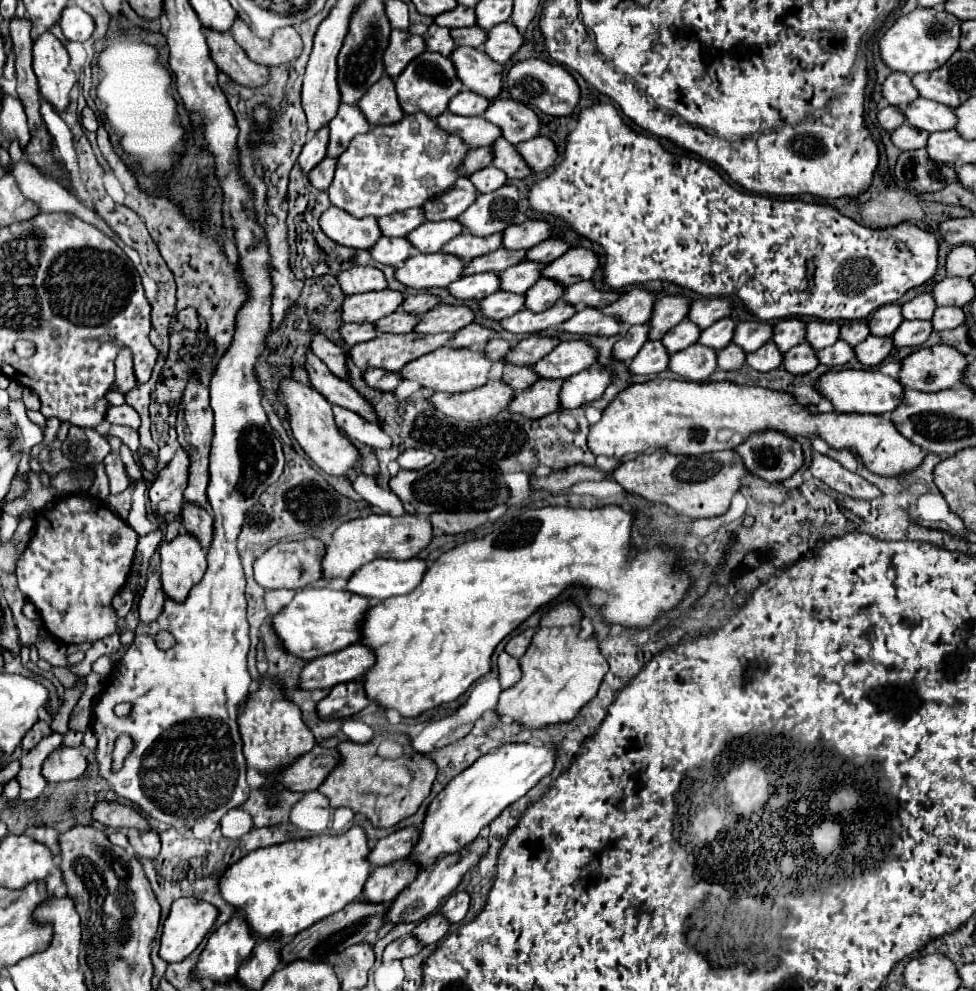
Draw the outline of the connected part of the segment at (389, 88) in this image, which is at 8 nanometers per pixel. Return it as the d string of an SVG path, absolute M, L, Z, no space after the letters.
M382 76L376 84L372 84L356 106L372 126L386 126L404 118L404 112L396 100L394 80L388 76Z

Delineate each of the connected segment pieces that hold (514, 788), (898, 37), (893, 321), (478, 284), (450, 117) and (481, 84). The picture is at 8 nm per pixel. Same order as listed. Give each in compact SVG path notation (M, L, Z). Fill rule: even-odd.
M502 744L488 756L480 756L474 766L460 772L450 784L432 800L422 822L422 836L412 850L414 860L426 866L440 854L452 854L472 842L482 828L486 828L506 806L522 798L544 776L554 770L556 750L548 744Z
M916 8L914 12L896 20L896 24L880 38L880 58L892 72L904 72L908 76L920 72L932 72L940 68L956 50L960 42L960 20L942 8Z
M888 304L878 308L870 318L868 318L868 328L872 336L892 336L892 332L900 326L902 322L902 312L900 304Z
M482 272L482 274L466 276L466 278L460 278L460 280L446 286L450 296L454 296L456 300L462 300L462 302L482 300L482 298L498 292L498 288L500 288L500 280L494 272Z
M446 110L442 112L442 116L436 118L436 124L438 128L460 136L468 148L490 146L498 136L502 136L502 132L494 124L484 120L482 116L466 118L466 116L456 116Z
M460 46L454 48L450 60L456 68L458 80L476 94L492 100L502 90L502 64L490 60L482 50Z

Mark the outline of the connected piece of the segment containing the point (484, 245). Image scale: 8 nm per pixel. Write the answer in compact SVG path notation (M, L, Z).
M462 232L454 240L444 244L440 252L458 256L460 260L470 262L472 258L484 256L486 252L494 252L500 246L502 246L502 234L492 234L492 236L486 236L486 238L478 238L478 236L470 236L468 232Z

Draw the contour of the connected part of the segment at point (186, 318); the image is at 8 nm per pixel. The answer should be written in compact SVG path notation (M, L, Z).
M184 308L184 310L180 310L180 312L176 314L176 318L178 318L178 320L184 324L184 328L188 328L188 330L198 330L198 326L200 326L198 314L196 314L194 308Z

